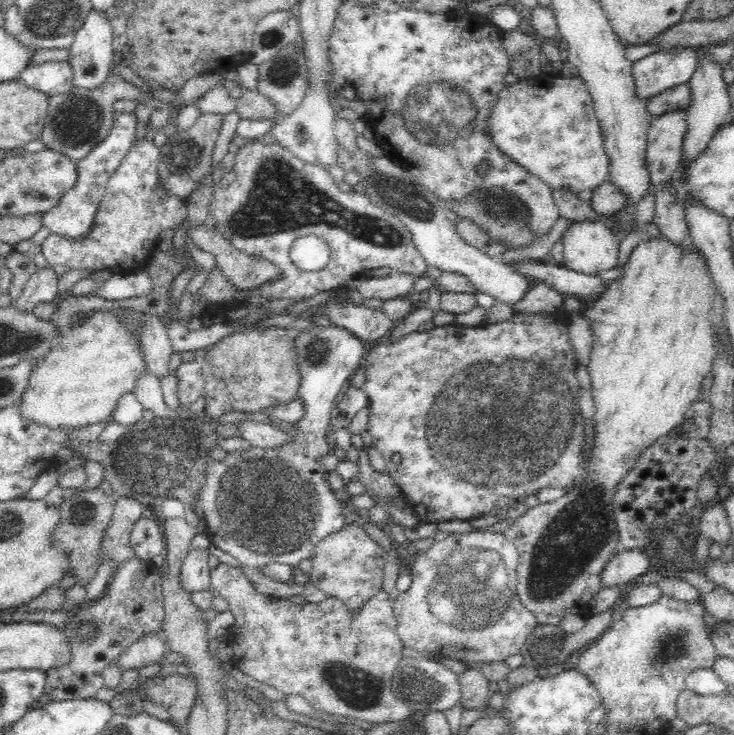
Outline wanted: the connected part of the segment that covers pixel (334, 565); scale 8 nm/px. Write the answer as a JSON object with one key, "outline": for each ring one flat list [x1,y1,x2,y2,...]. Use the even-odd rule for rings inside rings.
{"outline":[[348,520,341,530,318,541,311,556,309,580,328,596,340,599,348,611,353,613,382,590,385,558,382,546,370,538,363,526]]}

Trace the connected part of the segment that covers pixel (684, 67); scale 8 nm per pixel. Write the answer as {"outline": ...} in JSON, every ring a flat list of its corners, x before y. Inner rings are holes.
{"outline":[[686,47,682,52,654,52,633,61,634,92,645,102,666,89,690,80,698,66,699,52]]}

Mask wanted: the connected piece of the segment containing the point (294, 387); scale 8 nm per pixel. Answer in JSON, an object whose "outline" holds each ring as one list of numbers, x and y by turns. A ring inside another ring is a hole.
{"outline":[[250,326,242,331,225,336,220,339,211,349,203,352,203,359,200,360,202,374,205,376,205,388,203,397,206,399,205,409,209,418,218,419,222,414,226,412,238,411,238,412,258,412,264,410,264,408,270,408,270,406,276,406,276,404,284,404,290,402,290,400,297,400,298,390,300,385,300,371,297,363,297,354,294,350,294,336,293,333,281,328,281,327,258,327]]}

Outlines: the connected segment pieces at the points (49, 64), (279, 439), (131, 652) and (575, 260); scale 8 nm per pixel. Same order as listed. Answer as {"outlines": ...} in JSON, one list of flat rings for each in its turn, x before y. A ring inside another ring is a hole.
{"outlines":[[[47,61,26,67,18,80,49,97,68,92,73,87,72,65,68,61]],[[244,421,237,424,243,440,248,440,251,446,258,448,278,448,288,444,288,435,284,431,276,429,274,425,258,422]],[[148,633,132,643,125,651,122,651,115,660,112,660,112,663,118,665,122,672,128,669,139,669,158,663,158,660,167,652,160,633]],[[574,221,561,240,565,268,598,275,618,266,620,242,602,221]]]}

